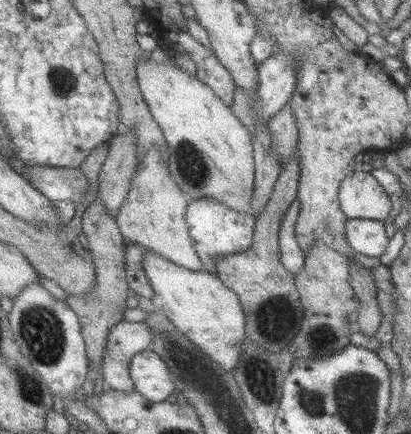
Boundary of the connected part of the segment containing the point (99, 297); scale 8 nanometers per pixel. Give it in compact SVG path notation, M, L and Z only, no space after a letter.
M97 199L86 208L82 215L82 231L89 241L89 249L95 266L95 283L86 296L68 295L66 302L79 316L86 354L100 374L107 336L111 328L124 319L127 293L131 289L126 272L125 249L127 242L122 237L116 219L108 214L106 205Z

